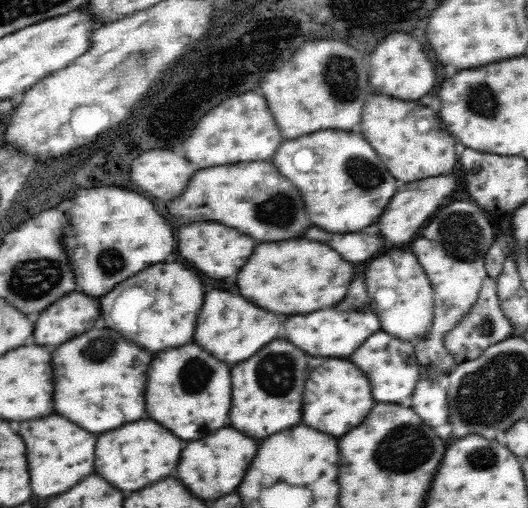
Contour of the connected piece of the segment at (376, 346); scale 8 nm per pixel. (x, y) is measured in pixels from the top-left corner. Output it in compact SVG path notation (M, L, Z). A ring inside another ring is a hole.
M380 330L366 339L362 346L352 354L352 362L366 372L372 384L372 394L376 402L402 402L406 404L417 382L421 379L421 362L417 359L414 344L402 340L390 332ZM392 376L392 378L390 378Z

